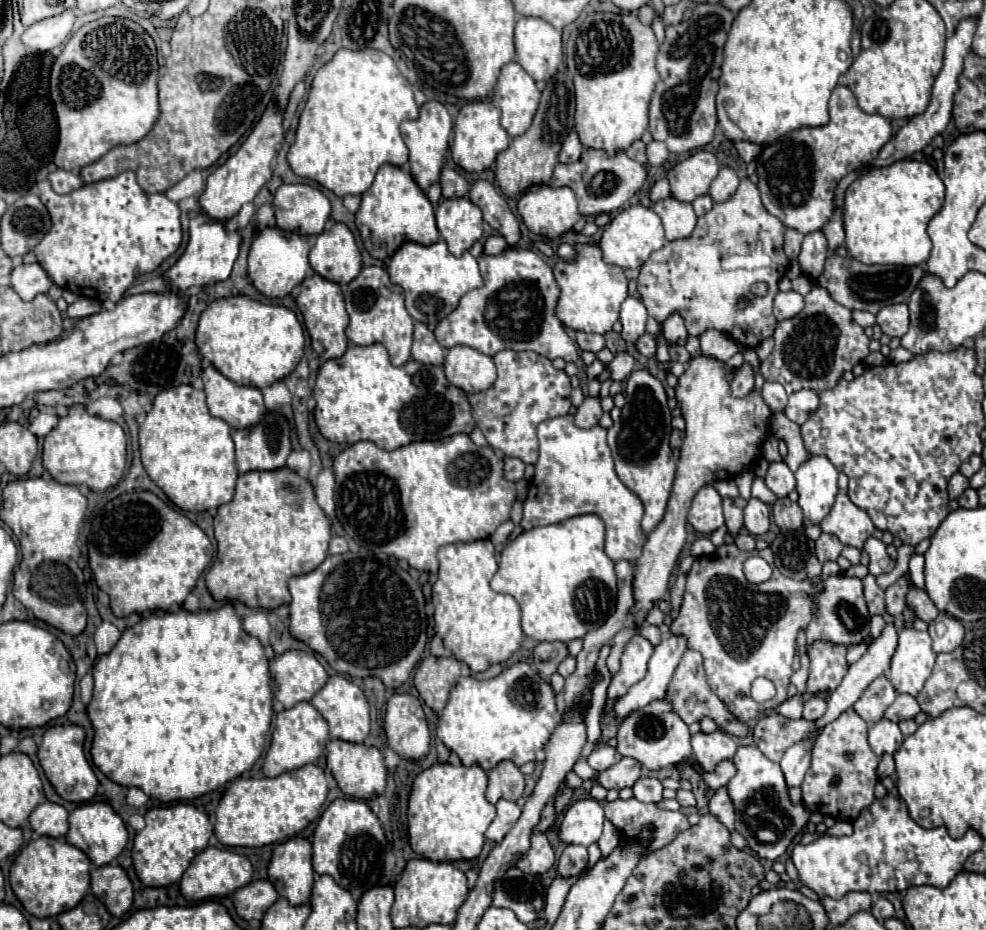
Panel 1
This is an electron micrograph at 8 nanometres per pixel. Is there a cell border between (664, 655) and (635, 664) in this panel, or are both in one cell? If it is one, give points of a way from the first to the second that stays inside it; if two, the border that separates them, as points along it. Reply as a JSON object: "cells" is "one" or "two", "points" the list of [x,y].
{"cells":"two","points":[[615,700],[624,696],[629,691],[629,688],[632,688],[646,676],[648,663],[653,655],[654,647]]}

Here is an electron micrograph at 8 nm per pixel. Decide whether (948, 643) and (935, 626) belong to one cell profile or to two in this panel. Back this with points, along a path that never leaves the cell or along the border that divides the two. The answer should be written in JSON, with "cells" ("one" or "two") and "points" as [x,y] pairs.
{"cells":"one","points":[[933,635]]}

